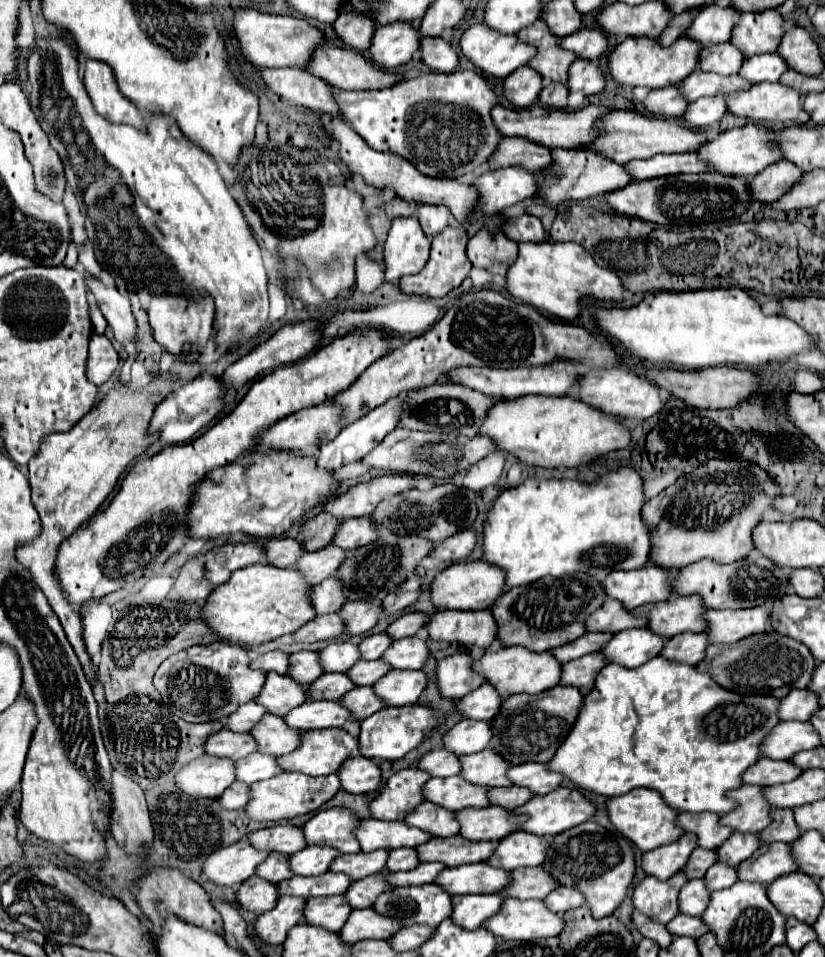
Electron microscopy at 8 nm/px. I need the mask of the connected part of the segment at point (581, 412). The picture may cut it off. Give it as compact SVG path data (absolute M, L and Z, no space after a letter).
M521 396L517 400L501 400L489 408L479 436L491 438L497 450L515 456L521 464L537 468L577 468L629 444L629 432L617 418L569 396Z

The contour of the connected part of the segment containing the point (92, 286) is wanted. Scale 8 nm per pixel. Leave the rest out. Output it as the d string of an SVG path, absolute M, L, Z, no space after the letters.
M85 274L87 280L87 288L89 292L95 296L95 302L101 310L101 314L105 316L107 324L111 326L115 340L123 346L133 344L135 342L135 318L131 314L131 306L129 306L129 298L123 296L115 286L107 286L103 284L103 280Z

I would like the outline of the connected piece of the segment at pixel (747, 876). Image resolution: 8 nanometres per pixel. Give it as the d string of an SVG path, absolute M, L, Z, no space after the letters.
M773 842L773 844L759 846L751 858L743 860L737 866L737 878L747 882L771 884L779 876L791 874L795 870L797 870L797 864L789 854L789 844Z

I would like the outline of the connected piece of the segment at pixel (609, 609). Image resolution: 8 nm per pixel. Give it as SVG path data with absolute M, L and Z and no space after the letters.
M605 600L599 610L595 610L589 618L585 618L587 632L611 632L617 634L627 628L643 628L647 624L645 618L633 616L625 610L617 600Z

